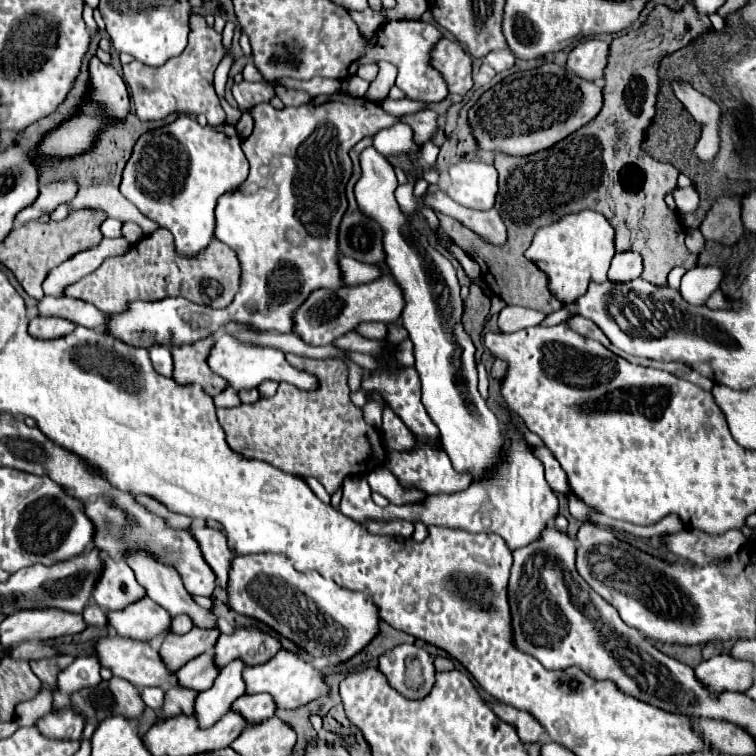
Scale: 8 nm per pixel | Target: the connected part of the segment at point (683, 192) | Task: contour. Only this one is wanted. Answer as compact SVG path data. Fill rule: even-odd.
M693 186L689 188L677 188L675 190L675 204L677 204L677 210L683 212L683 214L691 214L697 210L699 206L699 194Z

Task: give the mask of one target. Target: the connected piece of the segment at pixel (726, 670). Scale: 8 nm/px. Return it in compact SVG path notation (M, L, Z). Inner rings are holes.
M719 654L703 660L695 674L713 692L745 692L751 686L755 666L749 660L735 660L731 654Z

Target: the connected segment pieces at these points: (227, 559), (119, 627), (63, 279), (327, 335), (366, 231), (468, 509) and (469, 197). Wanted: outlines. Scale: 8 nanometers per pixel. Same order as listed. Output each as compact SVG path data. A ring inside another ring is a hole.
M193 520L193 524L189 526L189 532L195 536L203 552L203 558L207 560L207 564L211 564L211 570L215 572L219 584L225 588L227 572L231 568L231 560L235 558L235 554L231 552L223 532L205 526L201 520Z
M147 596L127 606L125 610L109 612L107 616L111 628L115 628L121 636L133 640L151 642L159 636L165 636L171 628L171 616L167 616L165 608Z
M113 238L113 240L103 240L99 246L95 246L93 250L85 250L81 254L75 254L73 258L69 258L67 262L59 264L57 268L53 268L45 282L43 282L43 292L47 296L61 296L63 290L81 280L83 276L91 274L95 268L99 268L99 264L115 254L125 254L129 250L129 242L125 238Z
M387 274L375 282L359 284L359 286L345 286L339 290L315 290L305 304L295 312L295 328L293 332L311 346L327 346L337 336L353 330L361 322L397 322L405 308L403 290L399 282Z
M353 200L339 226L339 252L361 262L383 262L383 232Z
M509 420L509 426L503 430L503 434L505 434L505 448L501 450L499 466L495 466L485 478L473 482L461 494L437 494L429 496L423 504L391 506L391 518L403 518L409 522L423 520L429 526L463 528L474 534L495 532L507 542L511 550L527 546L529 542L537 540L541 530L555 518L555 512L559 508L555 492L569 494L571 488L555 456L547 448L537 448L535 450L535 454L539 456L537 458L533 454L533 446L527 444L519 426L513 420Z
M461 160L449 168L449 178L451 178L451 184L447 188L447 194L455 202L475 208L475 210L491 210L493 208L495 196L499 190L497 188L497 170L493 166L477 162L477 160Z

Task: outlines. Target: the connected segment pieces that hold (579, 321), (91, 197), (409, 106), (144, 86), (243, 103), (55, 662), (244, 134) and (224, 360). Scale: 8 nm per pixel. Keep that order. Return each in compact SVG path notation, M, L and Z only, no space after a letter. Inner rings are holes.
M573 316L569 322L567 322L575 332L587 336L587 338L593 338L595 340L595 324L587 318L581 318L581 316Z
M99 184L99 186L87 186L79 188L77 196L71 200L73 208L91 208L91 210L103 210L109 218L115 218L119 222L135 222L141 226L143 234L155 232L159 226L143 216L121 192L119 188L111 184Z
M386 98L382 103L382 108L388 114L394 116L405 116L407 114L413 114L422 110L426 106L426 103L409 98L403 98L400 100L392 100Z
M191 14L189 26L191 26L189 44L181 56L171 58L157 68L137 60L123 66L125 82L131 88L135 112L141 120L163 120L173 112L177 114L189 112L189 114L205 114L211 126L219 126L225 122L225 112L213 88L213 72L223 58L221 34L217 34L211 26L207 26L205 18L197 14Z
M241 82L232 87L232 95L239 102L241 110L251 110L255 104L269 103L275 96L274 89L269 82Z
M55 656L55 658L35 660L35 674L43 684L49 684L51 688L55 688L57 674L69 664L71 664L71 656Z
M243 112L235 127L241 138L247 138L254 129L254 120L248 112Z
M217 336L217 342L207 358L211 370L219 376L223 376L231 388L235 390L243 390L243 388L257 388L261 382L265 380L273 380L273 382L289 382L293 386L297 386L299 390L315 390L319 380L317 376L311 376L309 372L297 370L293 368L287 360L285 354L277 348L271 346L257 346L257 344L249 344L249 342L241 342L233 336Z

